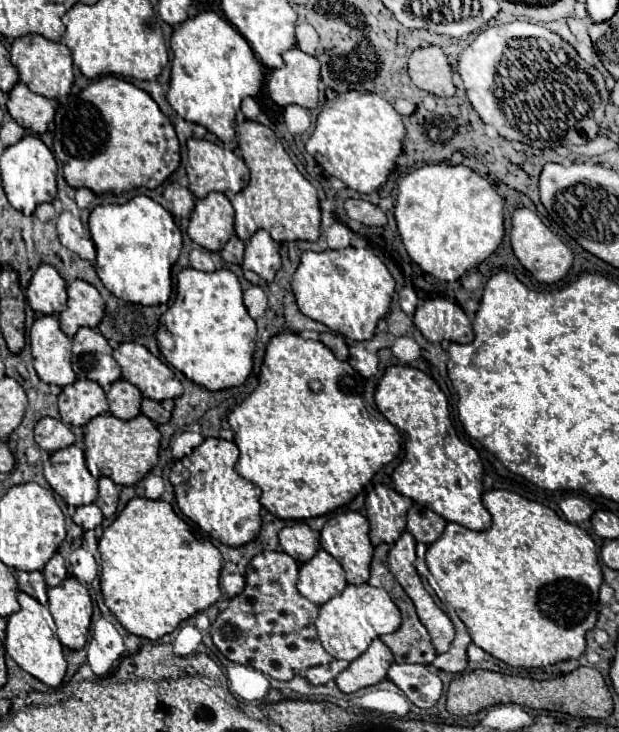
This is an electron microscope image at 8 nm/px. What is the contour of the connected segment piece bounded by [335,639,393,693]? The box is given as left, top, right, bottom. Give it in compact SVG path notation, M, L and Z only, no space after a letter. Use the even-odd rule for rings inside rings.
M375 639L361 657L351 661L351 665L335 677L335 683L343 693L355 693L363 687L381 683L387 677L391 665L391 649L381 639Z

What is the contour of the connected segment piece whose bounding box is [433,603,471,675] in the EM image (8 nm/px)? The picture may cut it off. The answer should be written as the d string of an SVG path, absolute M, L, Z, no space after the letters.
M445 603L445 613L449 615L449 619L453 621L455 629L457 629L457 635L449 647L447 653L443 655L437 655L433 665L441 671L447 671L447 673L463 673L467 669L467 645L471 643L471 637L467 633L467 627L463 625L463 621L457 617L455 609L451 605Z

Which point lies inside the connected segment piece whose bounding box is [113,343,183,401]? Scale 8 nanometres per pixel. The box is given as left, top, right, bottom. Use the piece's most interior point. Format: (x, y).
(155, 380)

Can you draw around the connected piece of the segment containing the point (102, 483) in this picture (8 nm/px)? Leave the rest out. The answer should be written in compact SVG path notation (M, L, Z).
M101 477L101 479L99 479L99 497L97 497L95 503L99 505L99 509L103 511L103 515L105 515L107 519L115 515L115 511L117 511L117 501L119 501L119 489L117 489L117 485L115 485L111 479Z

